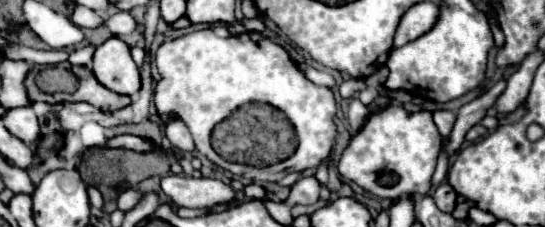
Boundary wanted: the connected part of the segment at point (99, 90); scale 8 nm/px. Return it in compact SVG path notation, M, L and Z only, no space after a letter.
M66 61L60 63L58 67L62 69L72 69L72 73L80 79L80 87L76 93L72 95L64 95L64 97L52 97L46 103L62 103L62 101L70 101L70 103L90 103L102 111L118 111L122 107L126 107L130 103L130 97L126 95L118 95L106 87L102 87L98 83L98 79L94 79L94 73L88 71L86 67L70 67Z

